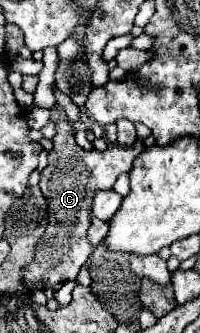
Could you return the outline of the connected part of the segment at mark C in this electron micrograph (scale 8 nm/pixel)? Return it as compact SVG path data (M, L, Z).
M55 121L55 137L53 149L49 151L49 165L41 171L39 189L47 199L47 217L49 225L45 229L43 241L37 245L37 255L31 265L21 269L23 289L47 289L65 281L73 281L81 269L81 265L91 255L91 243L87 239L87 231L91 227L91 205L97 191L111 189L115 179L121 173L129 173L133 167L133 159L141 153L141 147L121 149L111 147L107 151L85 151L75 143L75 133L69 121Z

